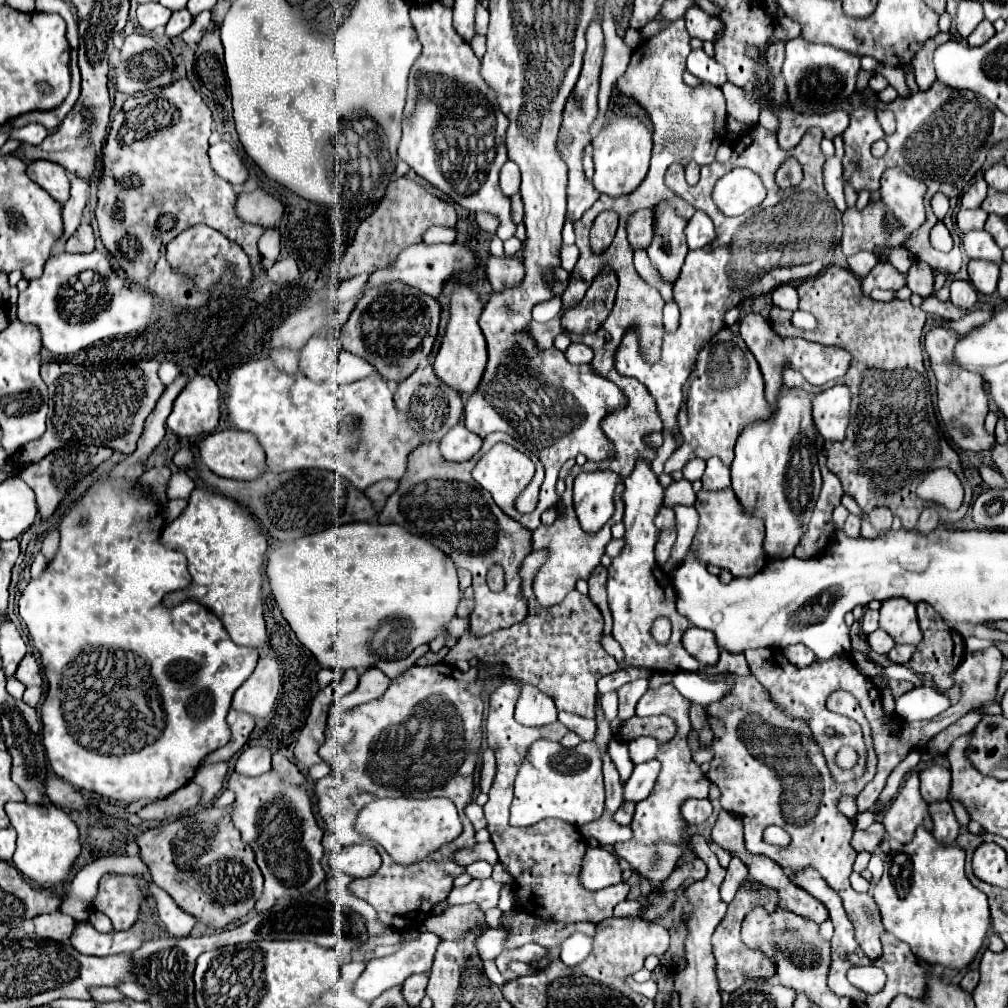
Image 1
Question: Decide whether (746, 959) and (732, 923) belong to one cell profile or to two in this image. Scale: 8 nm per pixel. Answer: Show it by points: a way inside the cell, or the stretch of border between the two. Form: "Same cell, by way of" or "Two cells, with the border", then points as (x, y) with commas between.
Same cell, by way of (739, 946)

